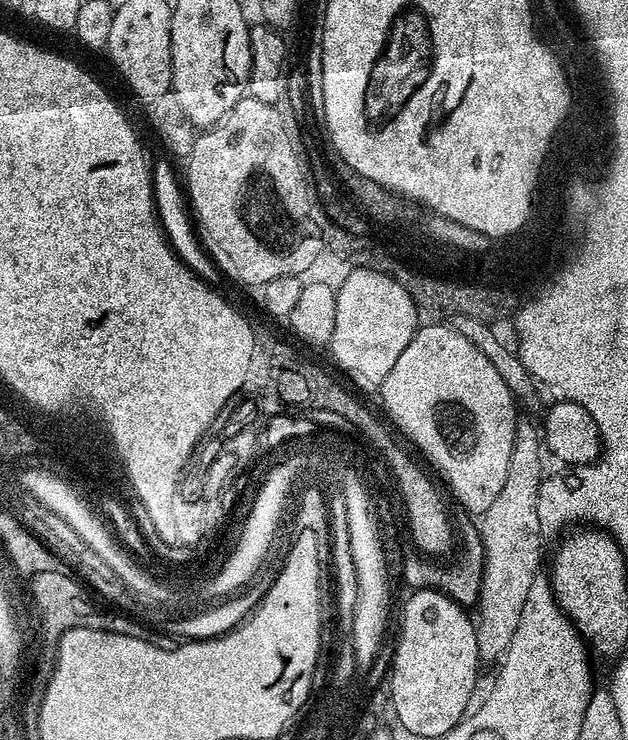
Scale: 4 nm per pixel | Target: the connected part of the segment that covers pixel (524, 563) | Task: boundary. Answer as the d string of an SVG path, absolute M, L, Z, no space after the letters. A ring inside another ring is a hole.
M517 419L514 434L514 450L510 450L510 470L506 470L506 482L498 493L498 498L490 505L478 520L482 546L484 547L484 573L478 607L474 612L476 637L478 638L478 654L481 661L499 661L508 651L514 638L514 630L518 630L518 618L522 618L522 606L526 606L526 594L530 594L530 586L538 578L536 572L540 568L540 536L542 529L538 522L538 490L542 483L544 460L542 454L542 432L530 421Z

